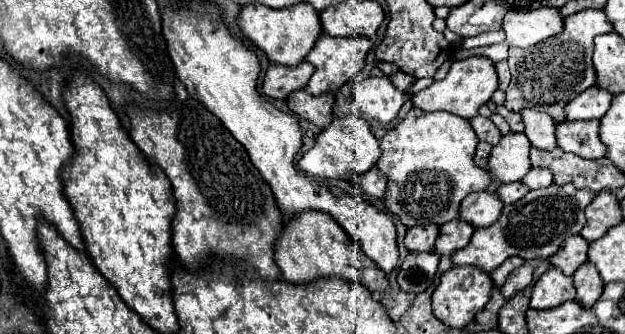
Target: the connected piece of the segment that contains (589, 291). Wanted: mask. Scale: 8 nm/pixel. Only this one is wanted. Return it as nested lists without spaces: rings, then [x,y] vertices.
[[[585,262],[573,274],[573,284],[577,288],[577,302],[583,304],[585,308],[593,306],[603,292],[603,280],[591,262]]]

